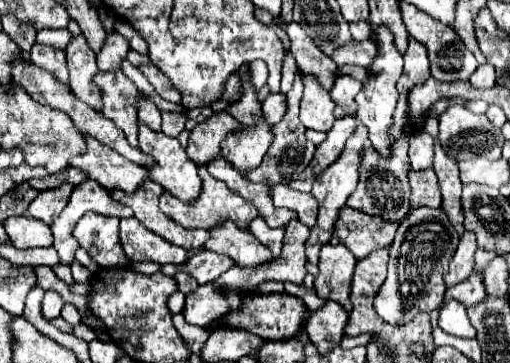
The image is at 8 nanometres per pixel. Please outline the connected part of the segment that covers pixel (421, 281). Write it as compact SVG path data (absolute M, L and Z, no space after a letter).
M420 207L412 211L402 223L390 245L388 277L374 297L374 311L378 317L390 325L404 325L422 311L434 311L446 293L444 275L448 273L448 263L456 253L458 233L448 223L442 209Z

